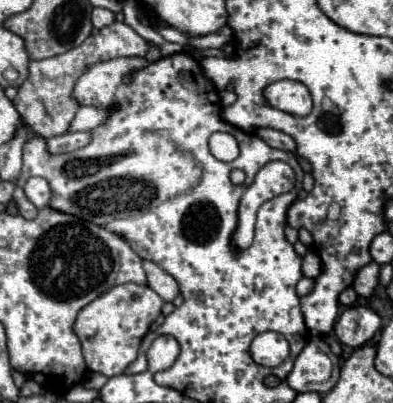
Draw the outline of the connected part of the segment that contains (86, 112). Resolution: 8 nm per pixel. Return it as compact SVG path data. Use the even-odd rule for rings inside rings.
M80 107L78 115L70 123L70 131L90 131L100 123L104 123L106 117L108 117L108 111L94 109L94 107Z

